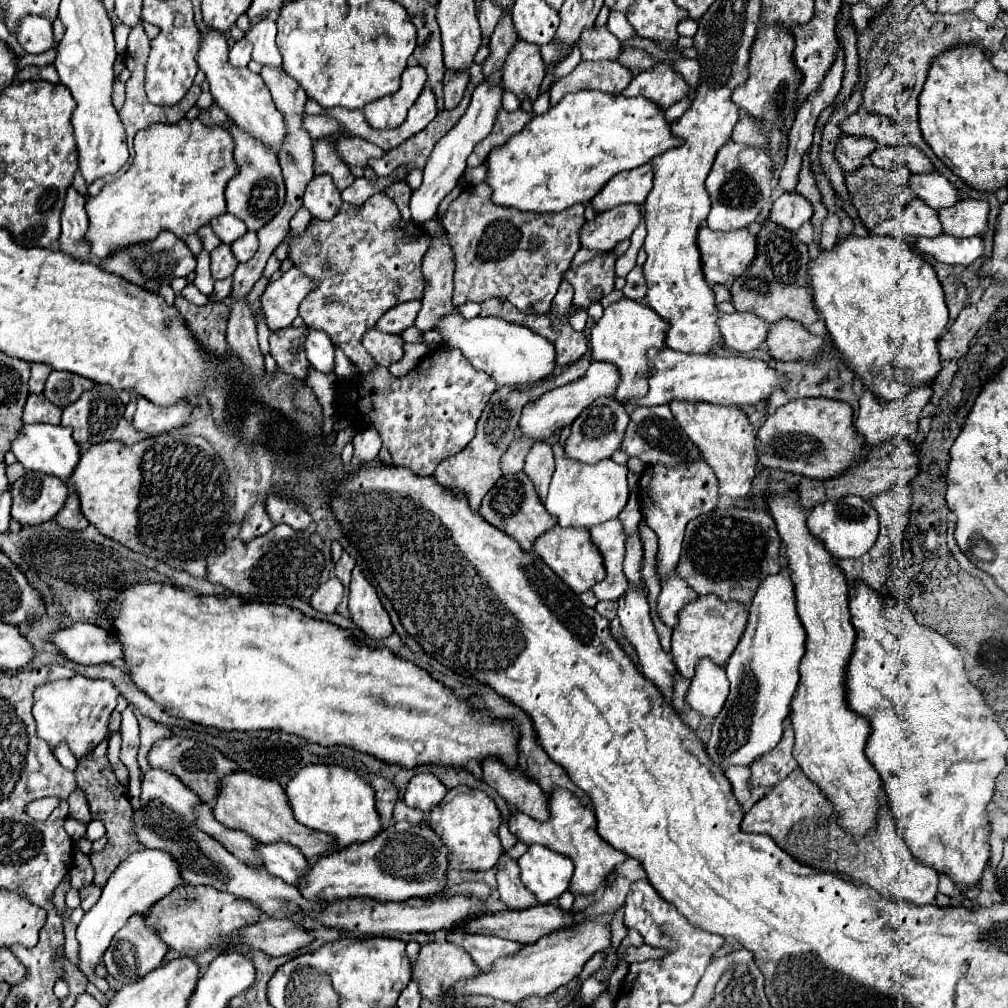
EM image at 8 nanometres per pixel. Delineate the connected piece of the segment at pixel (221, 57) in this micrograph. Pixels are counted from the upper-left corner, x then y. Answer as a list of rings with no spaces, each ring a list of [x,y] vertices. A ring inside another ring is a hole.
[[[209,30],[207,36],[201,38],[197,64],[205,72],[207,82],[211,84],[211,94],[215,104],[223,108],[227,116],[231,116],[231,120],[237,124],[237,128],[241,128],[245,134],[253,136],[255,140],[261,140],[265,148],[273,152],[281,152],[281,146],[287,136],[287,124],[283,114],[275,108],[261,74],[253,74],[247,68],[233,68],[227,60],[227,52],[229,52],[227,38],[221,32]]]

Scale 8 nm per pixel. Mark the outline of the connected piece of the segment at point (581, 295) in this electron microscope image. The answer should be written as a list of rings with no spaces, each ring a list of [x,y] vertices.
[[[607,252],[583,266],[569,268],[569,272],[565,274],[565,280],[573,284],[575,288],[573,302],[579,308],[587,308],[591,302],[599,302],[609,292],[613,292],[615,288],[613,266],[615,266],[615,254]]]

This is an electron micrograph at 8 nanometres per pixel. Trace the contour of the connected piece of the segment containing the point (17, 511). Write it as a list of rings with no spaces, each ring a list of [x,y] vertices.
[[[27,472],[11,484],[11,516],[23,526],[37,526],[53,520],[65,504],[69,490],[55,478],[41,472]]]

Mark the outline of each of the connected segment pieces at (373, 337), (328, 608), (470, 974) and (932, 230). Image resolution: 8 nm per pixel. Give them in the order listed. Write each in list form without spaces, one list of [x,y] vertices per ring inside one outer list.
[[[371,328],[363,336],[365,350],[373,356],[375,364],[389,366],[403,356],[403,340],[397,334],[385,334],[377,328]]]
[[[329,578],[325,584],[321,584],[313,596],[311,596],[311,606],[317,610],[317,612],[323,612],[323,614],[331,614],[335,612],[335,608],[339,606],[339,602],[343,600],[343,584],[339,578]]]
[[[433,942],[433,944],[425,944],[417,956],[415,968],[413,968],[413,978],[419,982],[419,990],[425,998],[429,998],[435,1004],[445,1004],[449,1000],[449,992],[451,988],[465,978],[475,978],[479,976],[481,970],[479,966],[471,960],[471,956],[467,956],[467,952],[451,942]]]
[[[911,200],[895,218],[885,220],[879,224],[883,234],[891,234],[891,232],[899,232],[899,234],[907,234],[907,236],[939,236],[941,224],[937,220],[937,212],[933,208],[929,208],[923,200]]]

